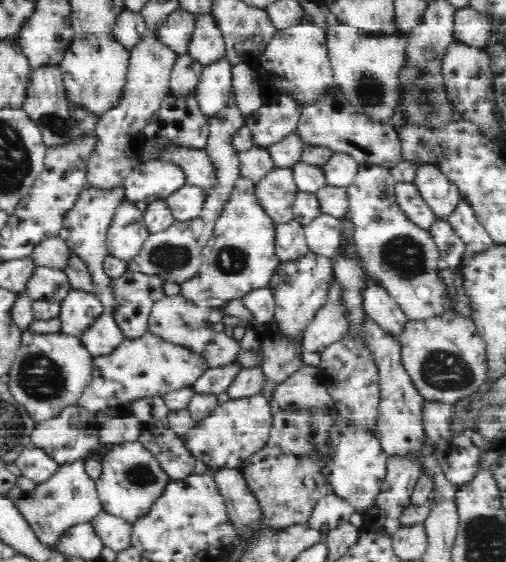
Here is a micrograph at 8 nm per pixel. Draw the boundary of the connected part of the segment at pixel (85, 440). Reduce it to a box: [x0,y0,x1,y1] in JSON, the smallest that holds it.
[29,404,100,466]

